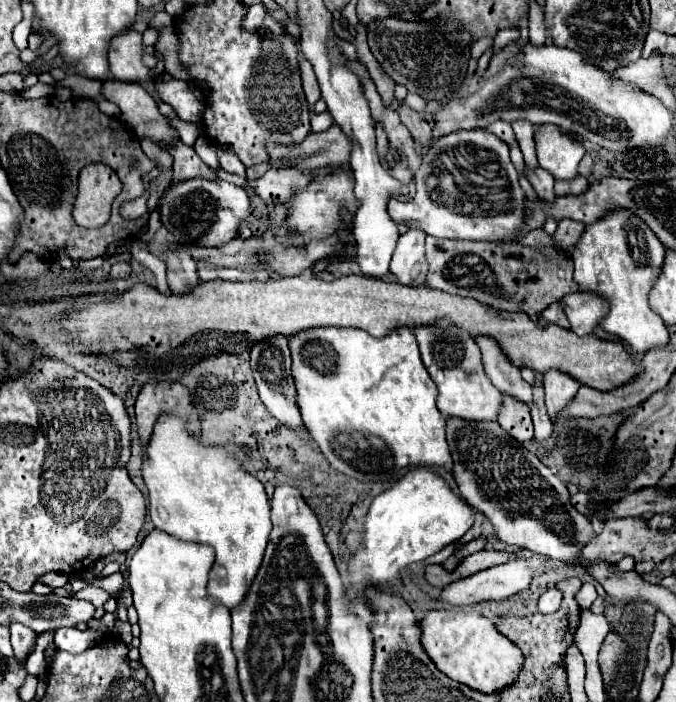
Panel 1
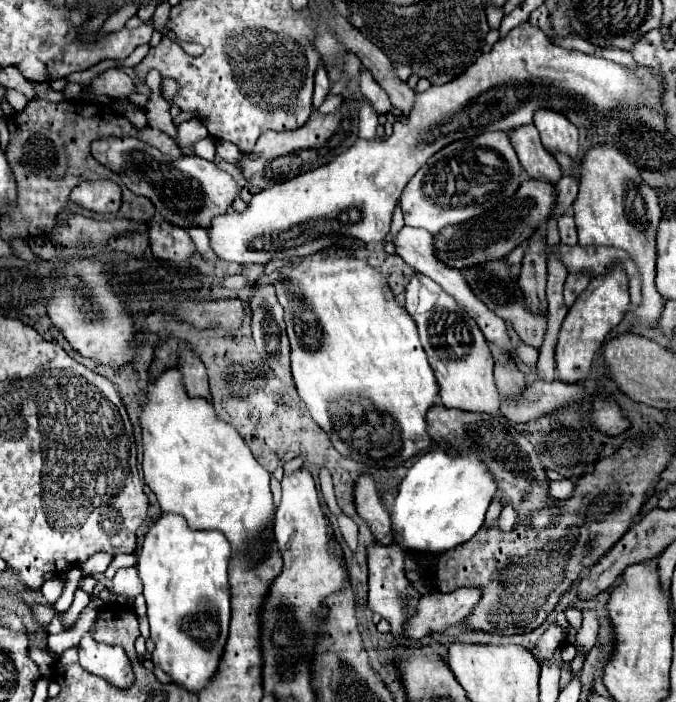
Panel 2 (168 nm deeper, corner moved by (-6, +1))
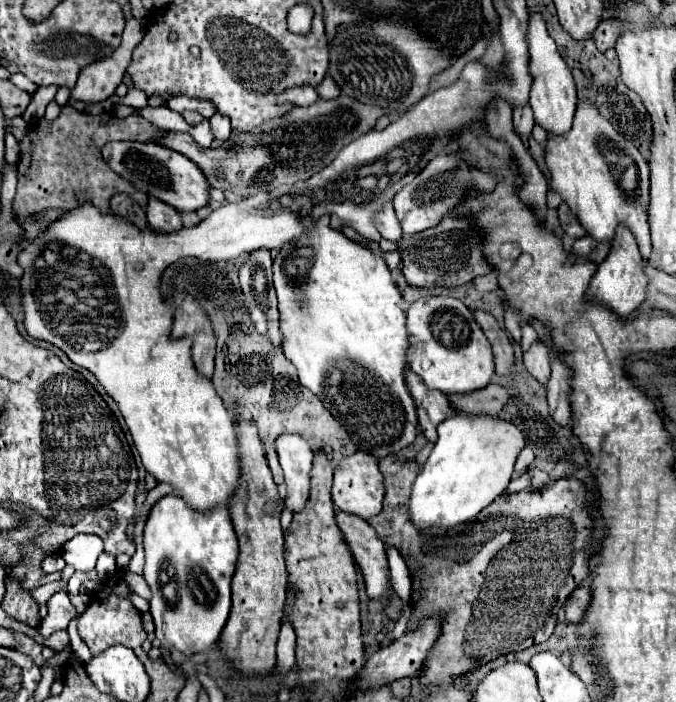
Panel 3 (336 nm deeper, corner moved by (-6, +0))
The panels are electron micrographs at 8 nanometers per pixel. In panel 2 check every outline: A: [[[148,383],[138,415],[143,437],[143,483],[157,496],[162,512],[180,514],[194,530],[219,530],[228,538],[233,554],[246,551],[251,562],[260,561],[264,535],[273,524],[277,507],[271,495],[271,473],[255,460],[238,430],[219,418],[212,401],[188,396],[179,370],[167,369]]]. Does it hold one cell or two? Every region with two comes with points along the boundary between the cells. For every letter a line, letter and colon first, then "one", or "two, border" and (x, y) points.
A: one

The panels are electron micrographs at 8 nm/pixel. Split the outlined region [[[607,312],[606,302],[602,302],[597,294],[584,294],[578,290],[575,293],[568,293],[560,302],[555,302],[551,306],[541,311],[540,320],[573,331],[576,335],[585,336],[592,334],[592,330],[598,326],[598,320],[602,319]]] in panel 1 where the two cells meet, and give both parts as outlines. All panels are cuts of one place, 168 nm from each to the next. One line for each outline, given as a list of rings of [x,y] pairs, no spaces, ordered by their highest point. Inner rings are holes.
[[[580,290],[562,297],[560,307],[569,320],[570,331],[579,336],[592,334],[598,320],[607,312],[606,302],[602,302],[597,294],[584,294]]]
[[[555,302],[551,306],[546,307],[546,309],[541,311],[539,317],[540,320],[547,322],[547,324],[553,324],[566,330],[571,329],[569,320],[566,319],[566,315],[562,311],[562,307],[560,307],[560,302]]]

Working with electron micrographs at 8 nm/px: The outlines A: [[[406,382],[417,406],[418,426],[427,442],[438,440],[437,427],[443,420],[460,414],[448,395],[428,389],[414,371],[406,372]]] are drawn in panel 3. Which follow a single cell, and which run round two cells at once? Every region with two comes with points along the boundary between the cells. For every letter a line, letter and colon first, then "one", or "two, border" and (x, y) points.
A: one

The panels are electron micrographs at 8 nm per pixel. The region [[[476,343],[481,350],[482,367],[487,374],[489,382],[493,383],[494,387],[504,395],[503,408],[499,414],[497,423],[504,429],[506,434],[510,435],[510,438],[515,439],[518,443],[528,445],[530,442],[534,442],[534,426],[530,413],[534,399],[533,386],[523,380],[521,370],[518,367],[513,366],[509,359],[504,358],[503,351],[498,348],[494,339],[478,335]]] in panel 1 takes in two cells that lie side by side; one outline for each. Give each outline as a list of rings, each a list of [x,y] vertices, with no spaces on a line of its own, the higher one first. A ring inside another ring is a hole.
[[[478,335],[476,343],[481,350],[482,367],[489,382],[508,398],[524,403],[529,410],[533,407],[533,386],[523,380],[521,370],[504,358],[503,351],[498,348],[494,339]]]
[[[503,397],[503,408],[497,423],[510,438],[524,445],[534,442],[534,426],[529,408],[517,399]]]

